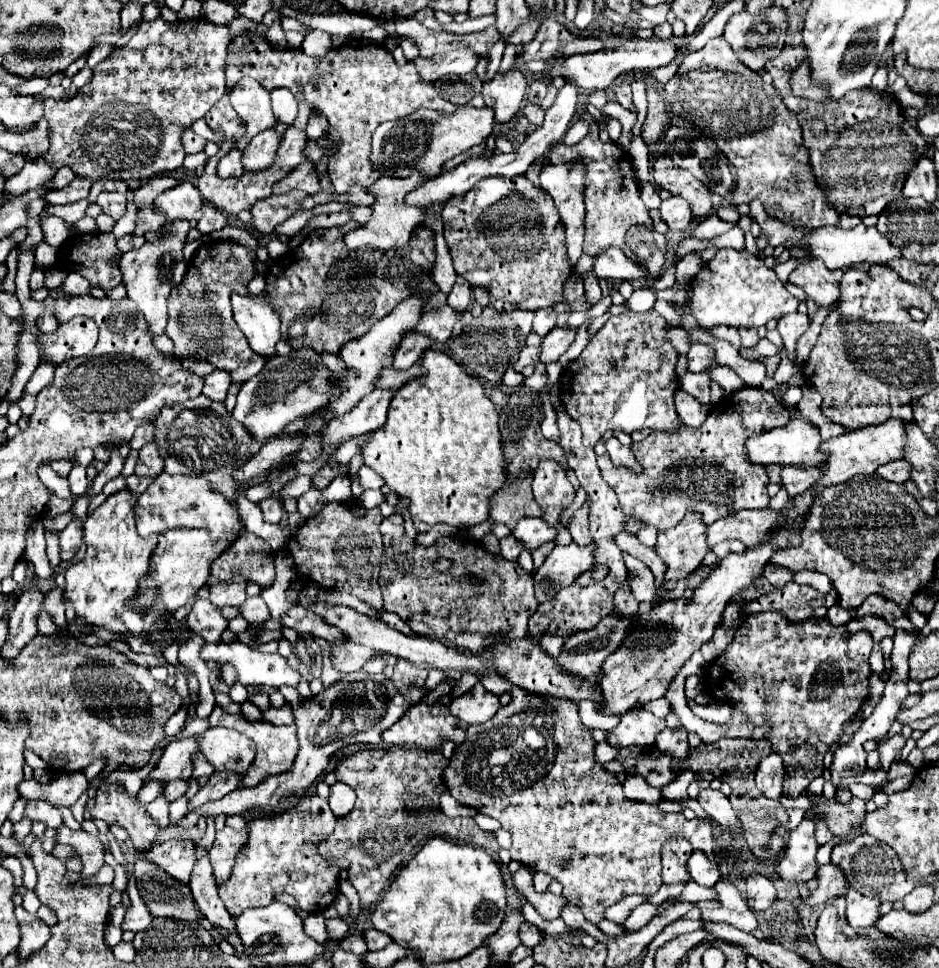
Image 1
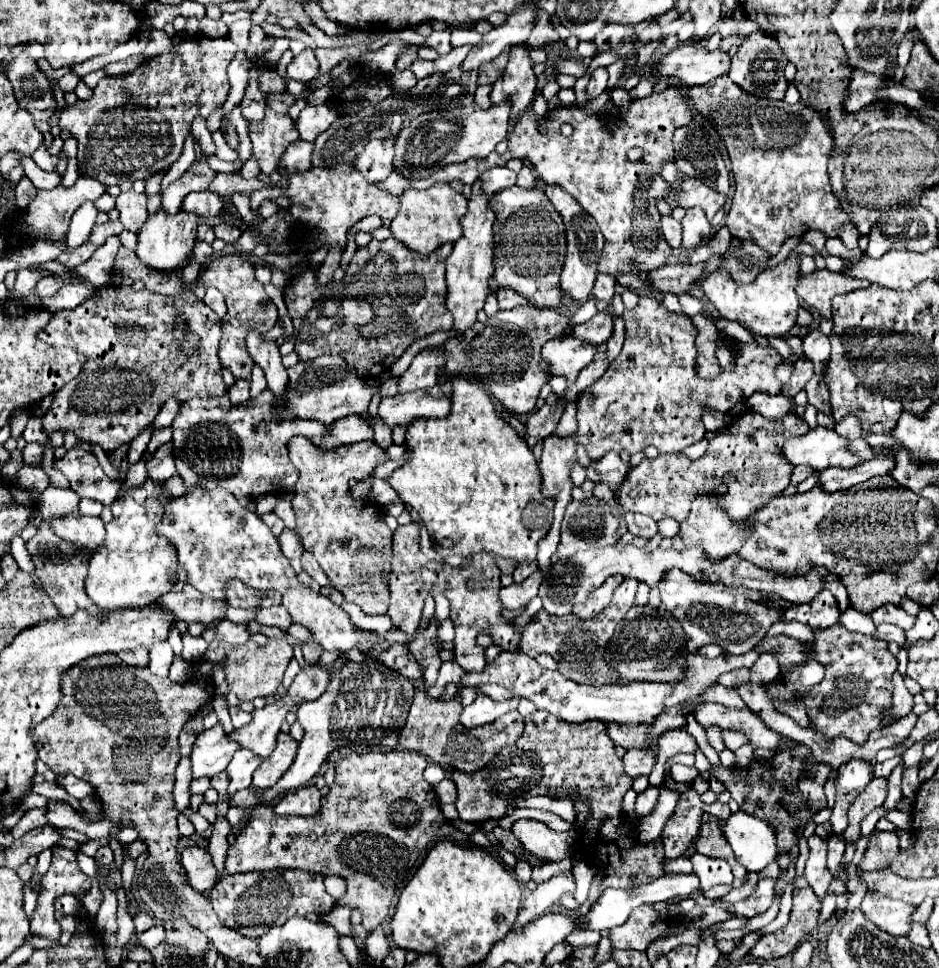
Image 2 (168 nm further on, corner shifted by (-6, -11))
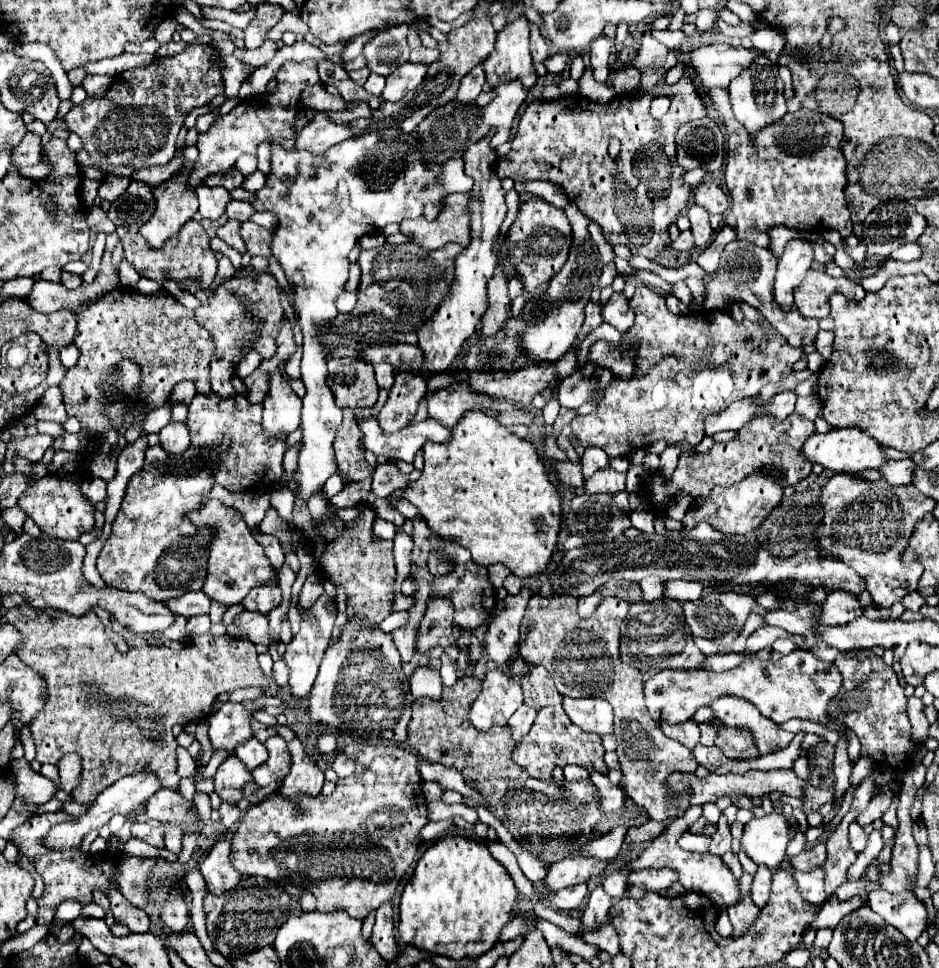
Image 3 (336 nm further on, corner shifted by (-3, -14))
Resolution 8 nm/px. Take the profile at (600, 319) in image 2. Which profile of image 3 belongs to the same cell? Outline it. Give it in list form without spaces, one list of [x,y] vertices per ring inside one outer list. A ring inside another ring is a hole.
[[[615,292],[603,306],[603,318],[619,332],[625,332],[629,326],[633,326],[633,310],[629,310],[629,300],[623,292]]]

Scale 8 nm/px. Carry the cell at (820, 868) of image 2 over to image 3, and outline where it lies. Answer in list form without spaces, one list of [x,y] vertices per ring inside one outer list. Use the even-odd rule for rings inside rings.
[[[817,868],[813,872],[793,872],[791,874],[797,888],[801,890],[801,896],[811,902],[811,904],[821,904],[825,902],[829,896],[825,892],[825,884],[823,884],[823,870]]]

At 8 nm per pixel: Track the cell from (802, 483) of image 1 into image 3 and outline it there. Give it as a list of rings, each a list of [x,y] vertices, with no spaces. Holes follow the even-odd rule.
[[[891,460],[877,470],[865,470],[855,476],[867,480],[887,480],[893,486],[907,486],[913,480],[913,472],[915,472],[913,460]]]

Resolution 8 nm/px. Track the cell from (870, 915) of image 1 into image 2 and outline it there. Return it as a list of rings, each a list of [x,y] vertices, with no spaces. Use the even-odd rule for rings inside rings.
[[[866,895],[860,909],[872,923],[876,923],[876,927],[890,935],[906,935],[910,931],[910,915],[914,911],[914,905],[910,903]]]

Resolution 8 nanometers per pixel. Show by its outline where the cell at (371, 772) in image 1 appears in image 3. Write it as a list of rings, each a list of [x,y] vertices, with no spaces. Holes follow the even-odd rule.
[[[354,741],[343,750],[355,762],[357,770],[353,778],[339,778],[333,794],[317,798],[297,798],[301,800],[303,814],[297,818],[293,814],[293,802],[285,802],[279,794],[273,798],[251,806],[233,834],[233,866],[243,876],[263,876],[275,882],[287,880],[293,886],[309,890],[317,898],[317,910],[333,912],[345,910],[353,918],[363,920],[371,910],[377,910],[383,902],[393,898],[403,876],[419,860],[423,848],[419,846],[419,832],[427,824],[427,802],[421,792],[421,778],[417,772],[417,756],[401,744],[369,744]],[[387,814],[377,822],[369,822],[371,816]]]

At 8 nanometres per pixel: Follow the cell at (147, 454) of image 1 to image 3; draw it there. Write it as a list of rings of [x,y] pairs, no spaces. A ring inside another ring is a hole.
[[[169,422],[161,432],[159,432],[159,442],[169,454],[183,454],[183,450],[189,448],[191,438],[189,438],[189,428],[185,422]]]

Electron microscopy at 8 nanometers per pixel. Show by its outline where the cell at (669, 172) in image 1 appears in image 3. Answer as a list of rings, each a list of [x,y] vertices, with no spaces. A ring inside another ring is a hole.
[[[705,180],[695,188],[695,202],[707,208],[711,214],[723,214],[729,208],[725,190],[711,180]]]

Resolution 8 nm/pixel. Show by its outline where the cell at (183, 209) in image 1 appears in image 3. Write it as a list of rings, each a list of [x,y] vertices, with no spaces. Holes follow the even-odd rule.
[[[197,186],[195,188],[199,196],[199,214],[209,220],[217,220],[223,216],[227,204],[231,202],[231,194],[225,188],[209,188],[209,186]]]

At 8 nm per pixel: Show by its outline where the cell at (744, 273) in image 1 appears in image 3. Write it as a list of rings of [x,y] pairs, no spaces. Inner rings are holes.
[[[789,240],[777,264],[775,304],[793,304],[793,288],[805,278],[813,264],[813,248],[805,240]]]

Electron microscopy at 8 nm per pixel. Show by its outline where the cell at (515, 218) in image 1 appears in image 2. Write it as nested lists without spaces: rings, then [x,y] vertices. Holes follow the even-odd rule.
[[[518,185],[492,195],[488,205],[496,211],[494,259],[498,261],[492,275],[494,283],[498,283],[498,287],[514,289],[536,309],[558,309],[562,303],[558,277],[564,265],[566,235],[562,217],[558,215],[554,205],[548,201],[542,189],[522,189]]]

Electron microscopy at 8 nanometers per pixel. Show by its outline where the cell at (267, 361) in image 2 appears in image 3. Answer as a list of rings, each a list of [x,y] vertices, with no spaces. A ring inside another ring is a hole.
[[[281,372],[271,374],[271,388],[263,400],[263,430],[269,438],[289,436],[301,422],[301,398],[291,390]]]

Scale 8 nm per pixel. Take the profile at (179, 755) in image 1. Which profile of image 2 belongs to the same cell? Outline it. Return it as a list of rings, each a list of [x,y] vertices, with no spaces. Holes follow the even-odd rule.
[[[220,725],[202,731],[192,747],[190,761],[192,761],[192,779],[200,777],[212,777],[226,769],[230,763],[234,751],[238,751],[240,745],[230,741],[228,735],[222,731]]]

